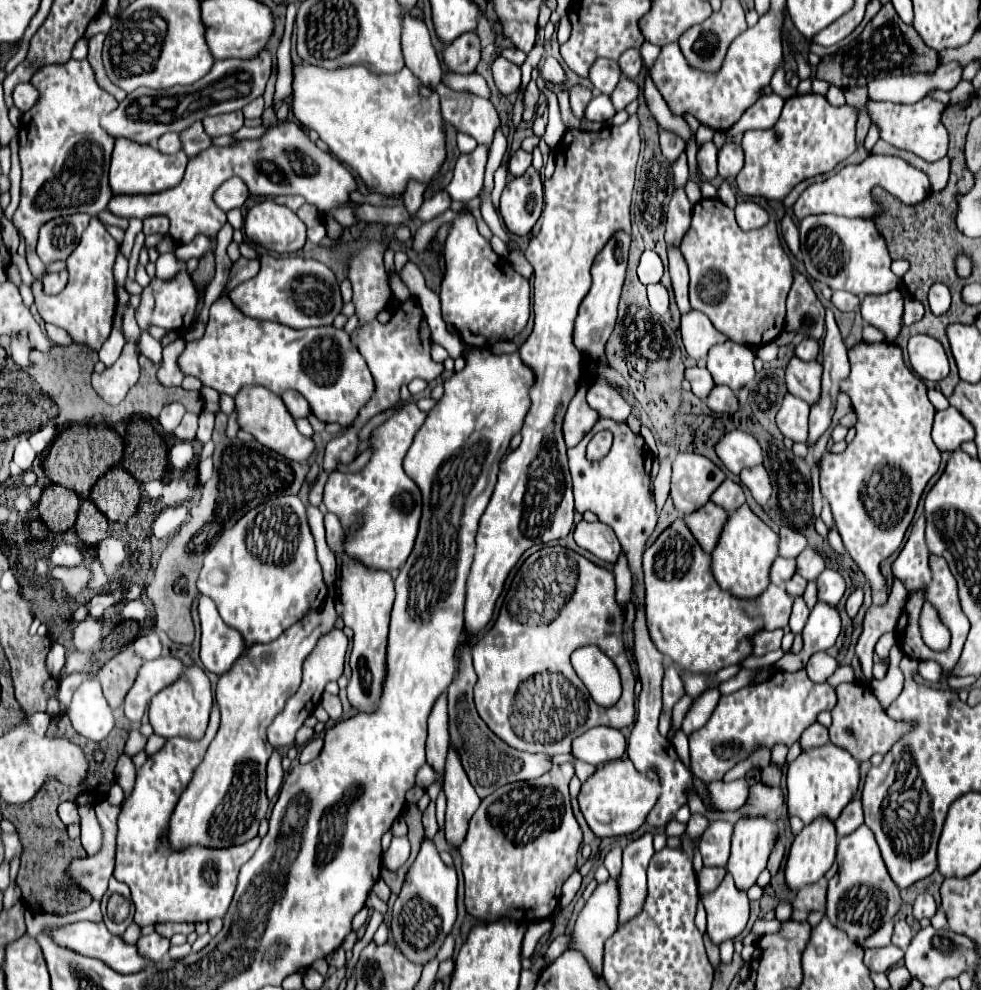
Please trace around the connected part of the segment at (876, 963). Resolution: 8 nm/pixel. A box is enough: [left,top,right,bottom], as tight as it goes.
[865,945,903,973]

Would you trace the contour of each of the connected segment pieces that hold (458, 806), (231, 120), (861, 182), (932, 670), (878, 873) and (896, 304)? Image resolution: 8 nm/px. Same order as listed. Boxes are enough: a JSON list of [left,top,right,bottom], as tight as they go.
[[445,745,481,847],[203,113,243,137],[793,155,931,219],[919,661,943,683],[827,825,901,943],[861,291,903,343]]

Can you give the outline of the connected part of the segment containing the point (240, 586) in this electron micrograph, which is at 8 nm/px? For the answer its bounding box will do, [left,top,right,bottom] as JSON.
[197,497,327,651]

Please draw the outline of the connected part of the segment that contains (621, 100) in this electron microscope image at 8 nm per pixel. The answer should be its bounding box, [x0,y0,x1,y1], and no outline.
[609,77,639,111]

